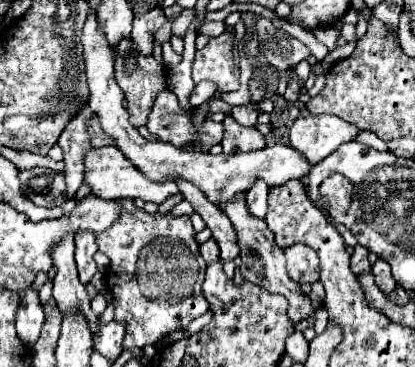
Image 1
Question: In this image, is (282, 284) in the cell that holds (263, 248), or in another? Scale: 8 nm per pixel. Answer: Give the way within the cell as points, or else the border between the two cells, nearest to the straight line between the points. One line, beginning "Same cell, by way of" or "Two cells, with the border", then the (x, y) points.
Same cell, by way of (279, 285)

